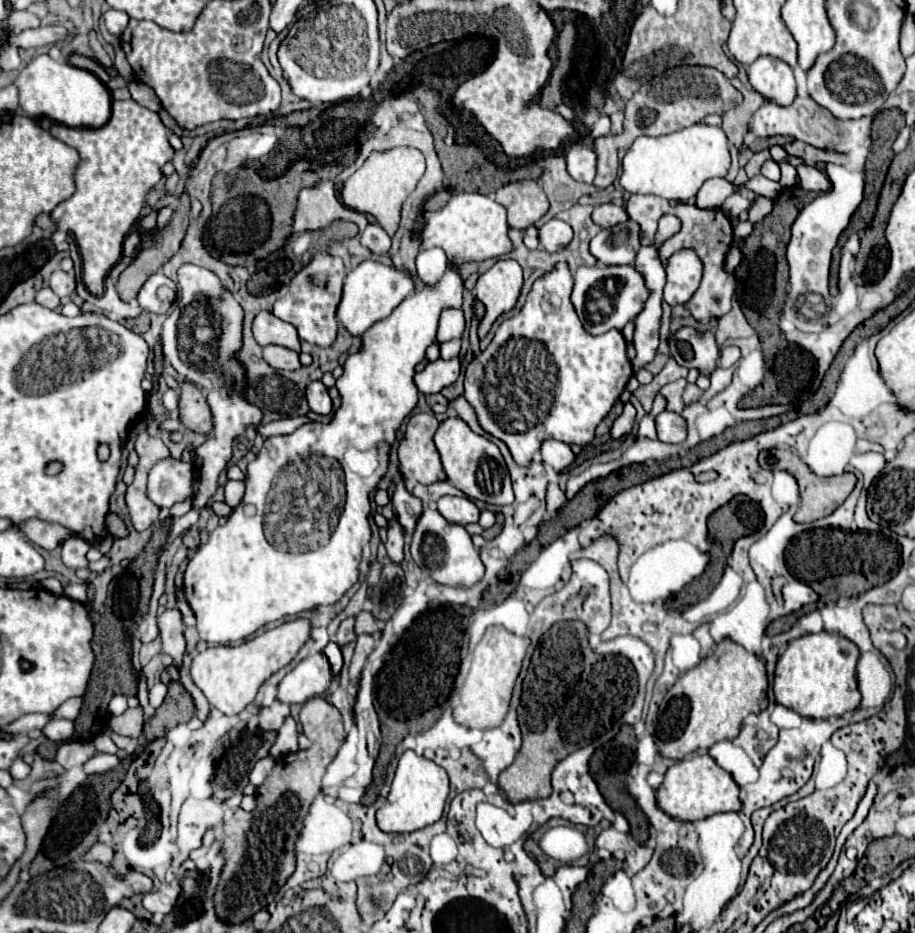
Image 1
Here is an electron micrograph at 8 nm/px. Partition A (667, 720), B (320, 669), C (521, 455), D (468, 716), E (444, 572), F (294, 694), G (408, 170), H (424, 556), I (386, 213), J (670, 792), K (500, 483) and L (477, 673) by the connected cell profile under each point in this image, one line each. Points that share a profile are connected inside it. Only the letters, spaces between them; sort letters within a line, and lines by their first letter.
A
B F
C
D L
E H
G I
J
K

